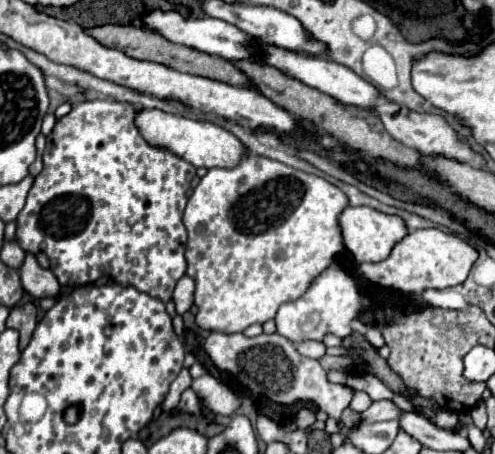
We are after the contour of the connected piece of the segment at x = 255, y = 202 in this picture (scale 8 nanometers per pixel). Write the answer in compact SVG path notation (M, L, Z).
M246 156L232 170L210 168L194 188L184 210L188 232L186 276L195 281L196 326L222 334L244 332L256 322L272 320L282 304L304 296L310 284L344 250L338 218L346 206L348 196L338 186L264 156Z

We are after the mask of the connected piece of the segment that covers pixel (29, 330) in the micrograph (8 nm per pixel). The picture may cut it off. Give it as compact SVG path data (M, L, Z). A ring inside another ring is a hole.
M34 304L16 306L10 312L10 316L6 320L6 326L20 332L20 350L24 350L28 346L34 330L36 330L36 324L38 324L38 320L36 320L36 308L34 308Z

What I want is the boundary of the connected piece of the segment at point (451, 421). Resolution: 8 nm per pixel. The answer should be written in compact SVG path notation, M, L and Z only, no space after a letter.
M440 410L436 412L436 418L434 418L434 424L444 428L444 430L452 430L454 424L458 422L458 414L452 412L452 410Z

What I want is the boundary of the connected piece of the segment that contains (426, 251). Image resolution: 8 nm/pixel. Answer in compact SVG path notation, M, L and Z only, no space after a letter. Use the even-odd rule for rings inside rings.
M426 228L426 230L410 232L400 244L396 244L388 260L382 260L380 264L358 264L356 270L360 276L368 278L370 282L382 288L414 294L414 292L424 292L428 288L444 290L462 284L468 278L468 272L476 262L476 258L478 258L478 250L468 242L464 242L462 238L454 234L446 234L438 228Z

